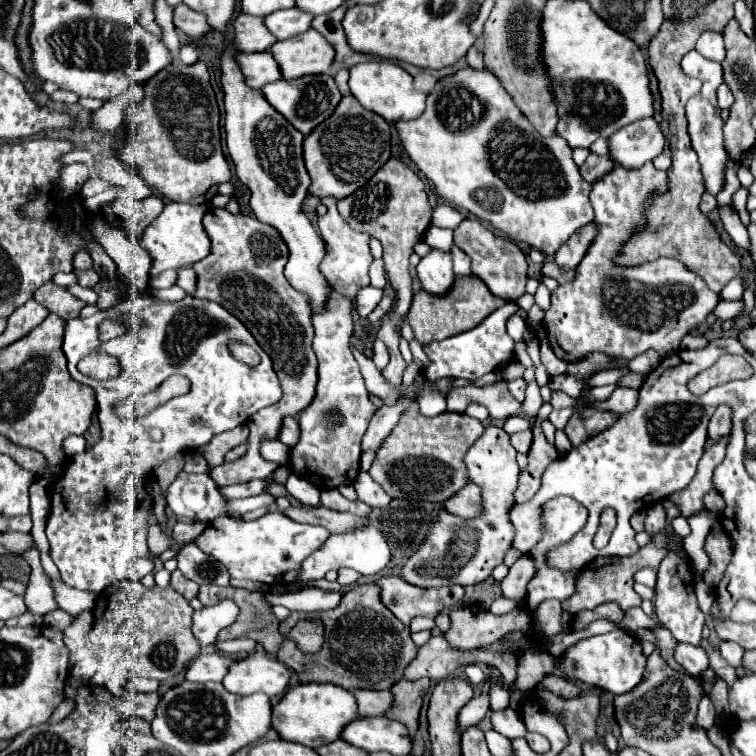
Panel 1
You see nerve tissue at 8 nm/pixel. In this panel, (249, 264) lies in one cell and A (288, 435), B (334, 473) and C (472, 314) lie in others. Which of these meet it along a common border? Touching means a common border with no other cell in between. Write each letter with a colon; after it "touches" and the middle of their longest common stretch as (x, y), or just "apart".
A: touches (282, 420)
B: touches (316, 367)
C: apart

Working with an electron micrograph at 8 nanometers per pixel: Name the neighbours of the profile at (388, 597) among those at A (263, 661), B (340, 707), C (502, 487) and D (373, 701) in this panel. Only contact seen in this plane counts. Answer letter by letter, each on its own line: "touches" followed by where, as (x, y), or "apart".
A: apart
B: apart
C: touches (428, 588)
D: apart

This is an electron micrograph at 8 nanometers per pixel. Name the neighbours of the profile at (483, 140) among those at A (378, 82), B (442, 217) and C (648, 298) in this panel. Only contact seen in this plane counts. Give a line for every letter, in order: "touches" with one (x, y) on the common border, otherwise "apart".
A: touches (416, 117)
B: touches (455, 206)
C: touches (590, 202)

